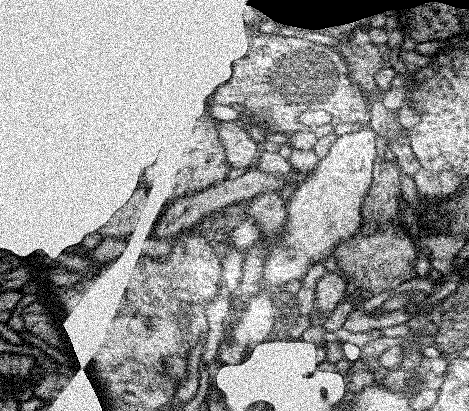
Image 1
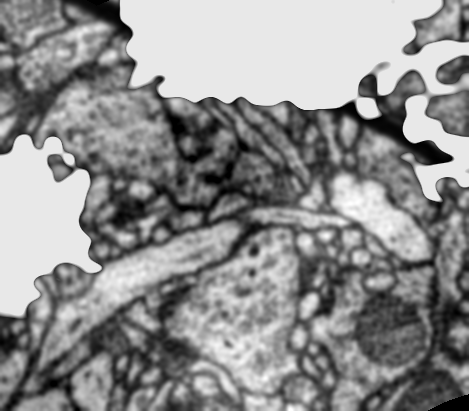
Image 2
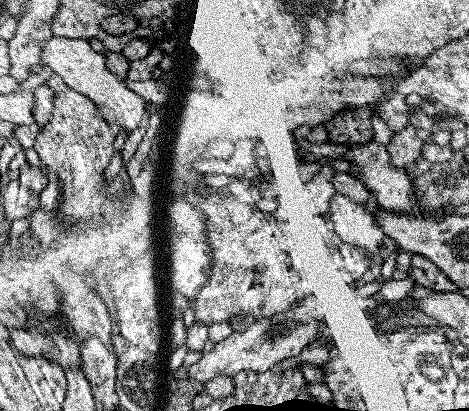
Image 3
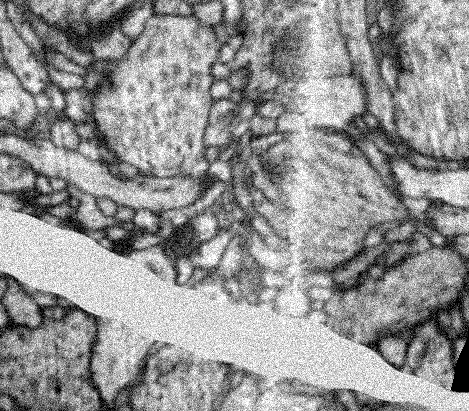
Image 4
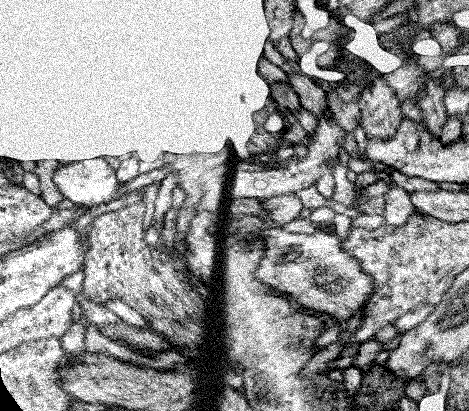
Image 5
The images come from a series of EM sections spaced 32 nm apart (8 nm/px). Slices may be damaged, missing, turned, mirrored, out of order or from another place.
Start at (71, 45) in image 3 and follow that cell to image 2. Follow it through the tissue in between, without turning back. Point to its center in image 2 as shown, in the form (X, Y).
(365, 202)

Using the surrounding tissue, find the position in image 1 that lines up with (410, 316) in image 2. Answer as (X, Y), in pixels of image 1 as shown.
(330, 84)

